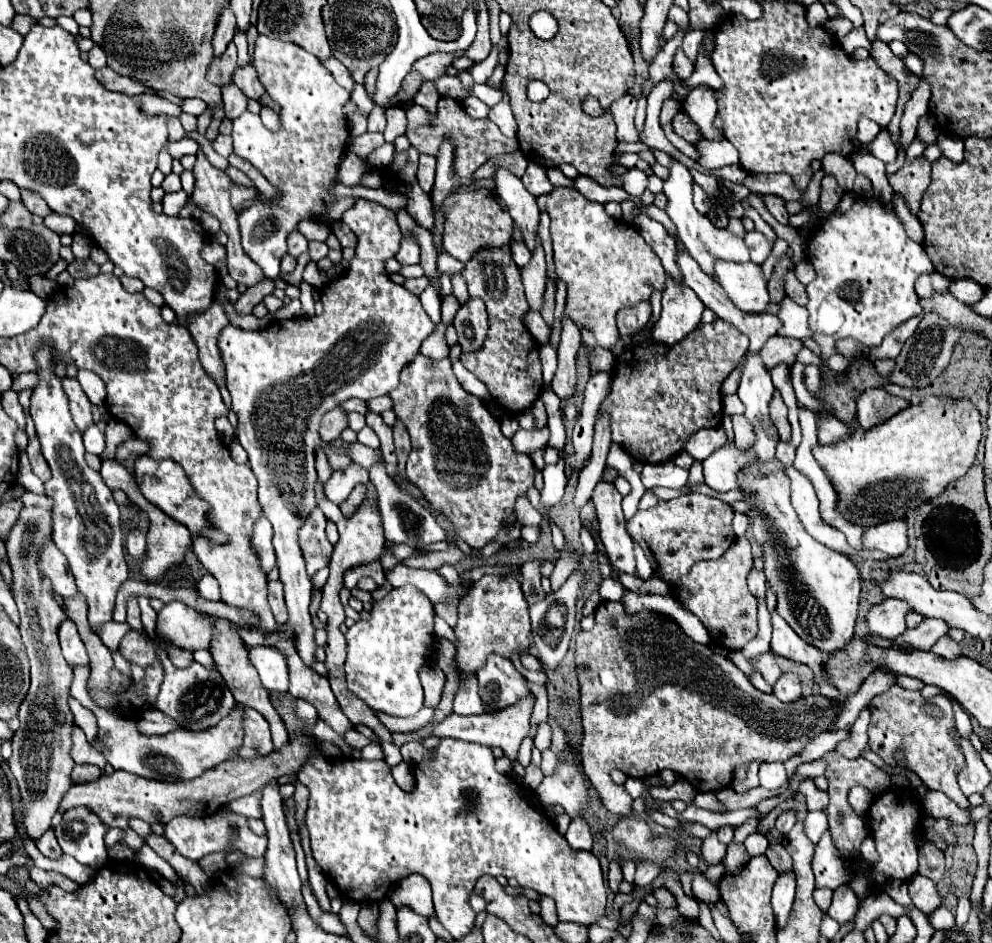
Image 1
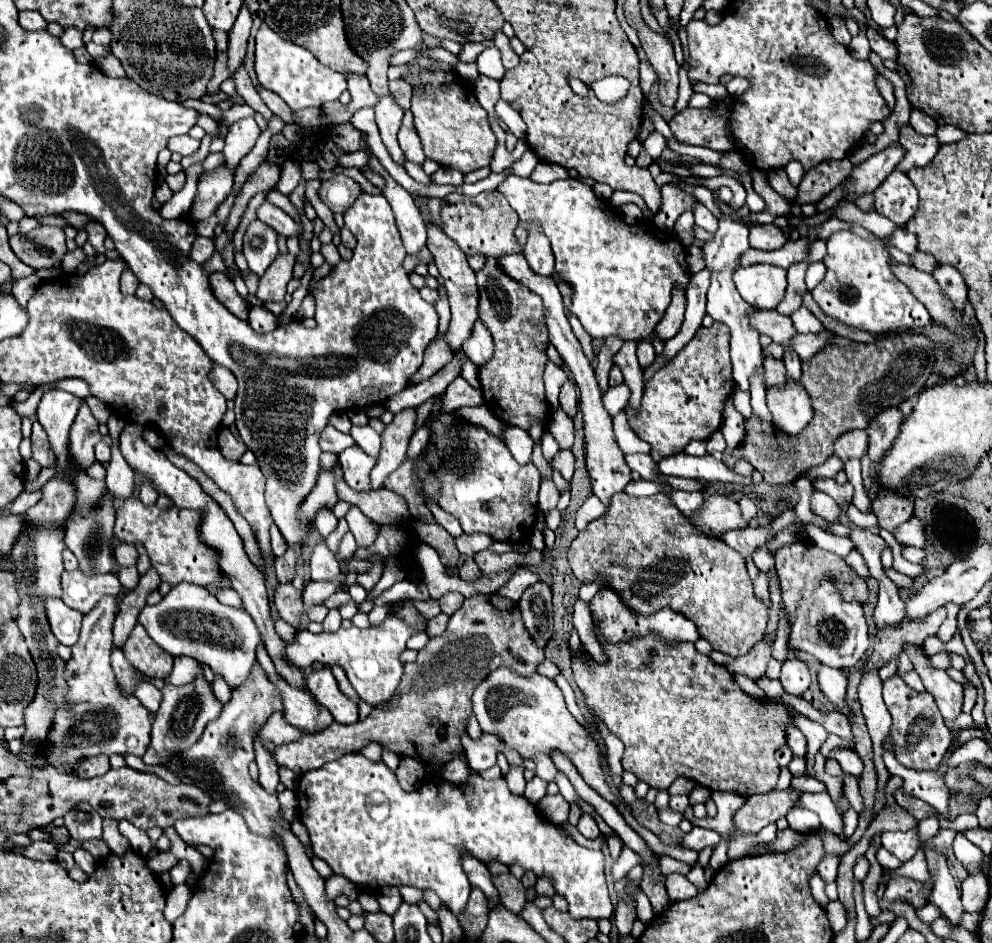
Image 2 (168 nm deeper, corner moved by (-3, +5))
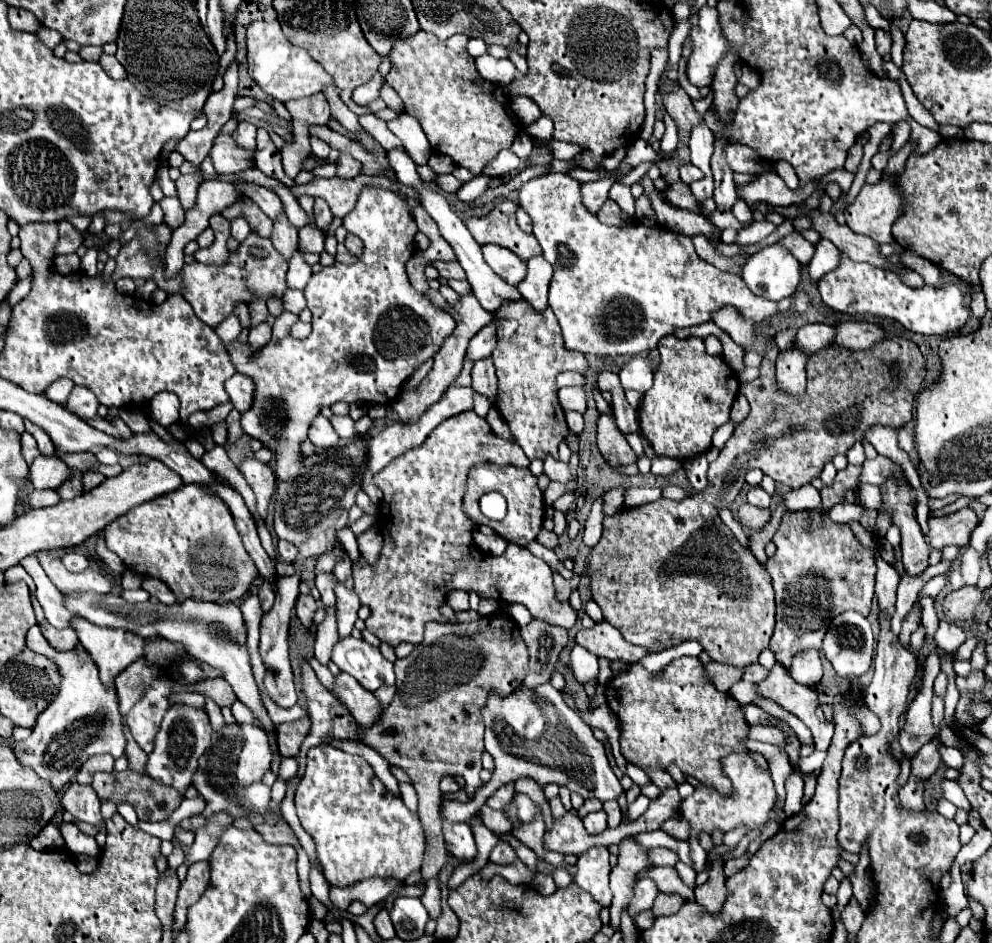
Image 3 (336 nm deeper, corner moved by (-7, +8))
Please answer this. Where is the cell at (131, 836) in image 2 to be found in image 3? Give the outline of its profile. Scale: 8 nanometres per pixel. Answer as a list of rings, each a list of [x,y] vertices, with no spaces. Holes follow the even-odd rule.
[[[123,803],[123,805],[117,805],[117,811],[119,811],[119,815],[129,823],[129,825],[133,825],[133,827],[137,827],[139,825],[139,819],[137,819],[137,813],[135,813],[135,809],[131,807],[131,805],[127,805],[127,803]]]

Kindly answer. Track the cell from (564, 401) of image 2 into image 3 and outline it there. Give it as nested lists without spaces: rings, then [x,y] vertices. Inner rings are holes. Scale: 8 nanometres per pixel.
[[[567,411],[565,417],[567,417],[567,425],[569,425],[571,431],[575,431],[575,433],[581,433],[583,431],[583,415],[581,413]]]

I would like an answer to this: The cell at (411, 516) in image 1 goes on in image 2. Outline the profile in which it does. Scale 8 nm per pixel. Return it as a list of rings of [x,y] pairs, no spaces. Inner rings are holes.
[[[353,426],[349,430],[351,438],[355,440],[355,444],[359,448],[363,448],[367,454],[371,456],[379,456],[379,448],[381,448],[381,436],[371,428],[371,426]]]

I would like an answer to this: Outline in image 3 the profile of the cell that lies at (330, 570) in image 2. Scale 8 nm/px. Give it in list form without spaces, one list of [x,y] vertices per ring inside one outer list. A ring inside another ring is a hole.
[[[325,571],[315,577],[315,587],[321,593],[323,605],[335,605],[335,585],[337,585],[337,579],[333,571]]]

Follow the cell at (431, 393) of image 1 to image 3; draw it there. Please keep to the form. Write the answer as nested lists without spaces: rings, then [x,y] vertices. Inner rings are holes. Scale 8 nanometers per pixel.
[[[481,463],[471,467],[467,477],[467,491],[463,497],[463,511],[477,523],[477,525],[489,525],[499,533],[505,541],[525,547],[529,541],[533,541],[543,525],[545,519],[545,501],[543,493],[537,487],[537,477],[529,469],[519,469],[515,465],[495,465],[495,463]],[[497,491],[507,499],[509,511],[503,521],[491,521],[479,511],[479,497],[483,493]]]

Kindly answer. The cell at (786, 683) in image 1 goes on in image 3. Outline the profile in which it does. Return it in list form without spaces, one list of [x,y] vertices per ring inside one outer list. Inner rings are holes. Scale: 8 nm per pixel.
[[[801,651],[793,657],[789,675],[793,681],[813,687],[821,681],[823,669],[821,669],[821,659],[819,659],[819,651]]]

